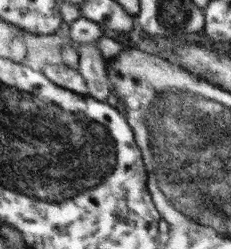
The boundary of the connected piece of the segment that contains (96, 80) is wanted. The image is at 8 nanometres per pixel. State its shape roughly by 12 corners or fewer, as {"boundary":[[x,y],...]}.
{"boundary":[[83,43],[79,74],[88,95],[106,102],[111,84],[97,43]]}

